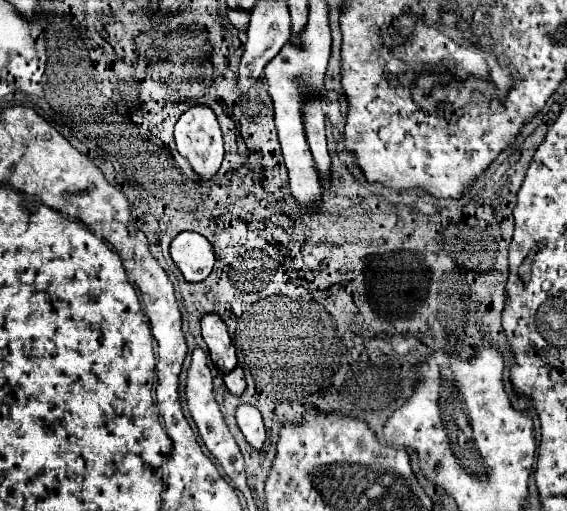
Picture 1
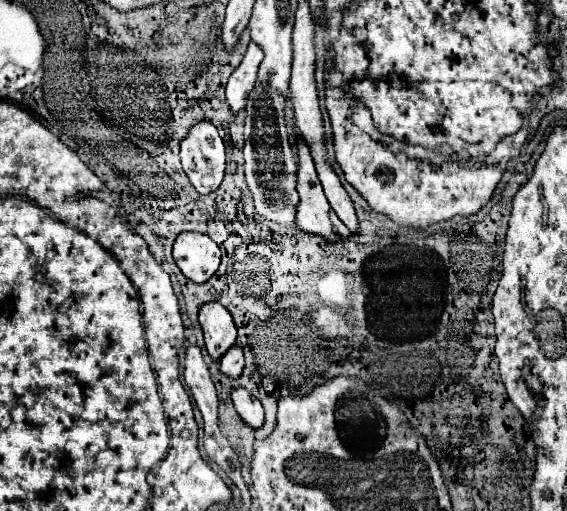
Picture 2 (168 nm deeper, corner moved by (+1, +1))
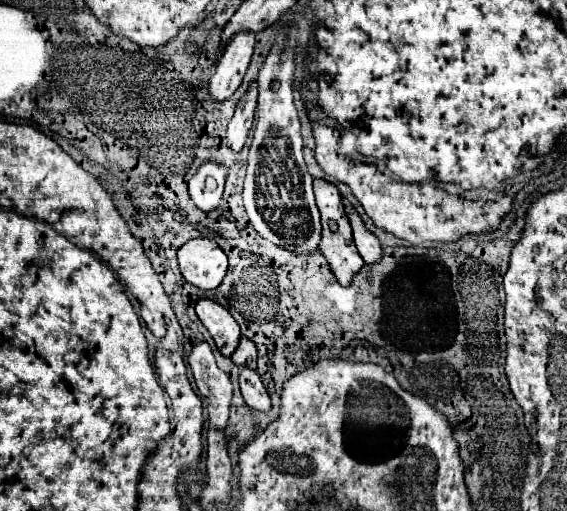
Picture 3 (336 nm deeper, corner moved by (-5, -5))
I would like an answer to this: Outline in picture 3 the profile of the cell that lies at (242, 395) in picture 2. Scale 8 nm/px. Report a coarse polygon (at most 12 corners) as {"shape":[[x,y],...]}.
{"shape":[[240,371],[240,391],[250,409],[270,411],[256,371]]}

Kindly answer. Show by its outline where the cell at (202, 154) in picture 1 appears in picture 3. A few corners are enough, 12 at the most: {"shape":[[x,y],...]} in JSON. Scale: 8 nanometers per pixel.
{"shape":[[204,161],[188,181],[196,207],[220,205],[228,169]]}

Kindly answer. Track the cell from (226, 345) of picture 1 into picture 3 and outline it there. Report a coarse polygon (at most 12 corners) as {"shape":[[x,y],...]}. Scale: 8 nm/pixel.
{"shape":[[212,299],[196,303],[196,315],[218,351],[230,357],[242,337],[236,319]]}

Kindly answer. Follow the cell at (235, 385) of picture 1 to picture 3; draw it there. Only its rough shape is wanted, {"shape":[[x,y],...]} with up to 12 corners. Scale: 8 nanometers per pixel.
{"shape":[[240,339],[232,361],[240,369],[256,369],[256,345]]}

